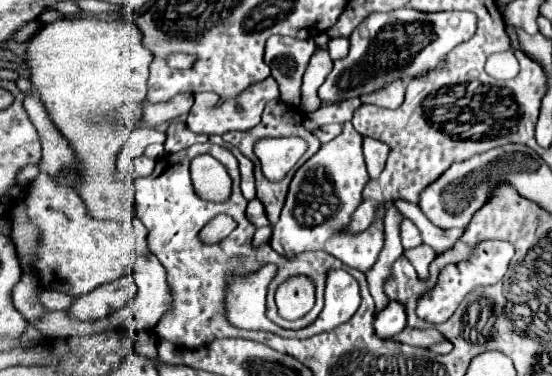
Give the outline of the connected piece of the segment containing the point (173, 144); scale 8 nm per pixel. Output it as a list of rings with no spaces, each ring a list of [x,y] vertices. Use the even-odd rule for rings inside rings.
[[[172,122],[168,132],[166,132],[166,142],[164,142],[164,150],[166,154],[174,154],[174,152],[180,152],[188,146],[192,146],[194,142],[216,142],[220,146],[226,146],[226,142],[222,140],[222,136],[208,136],[208,134],[192,134],[192,130],[188,130],[184,124],[180,122]]]

